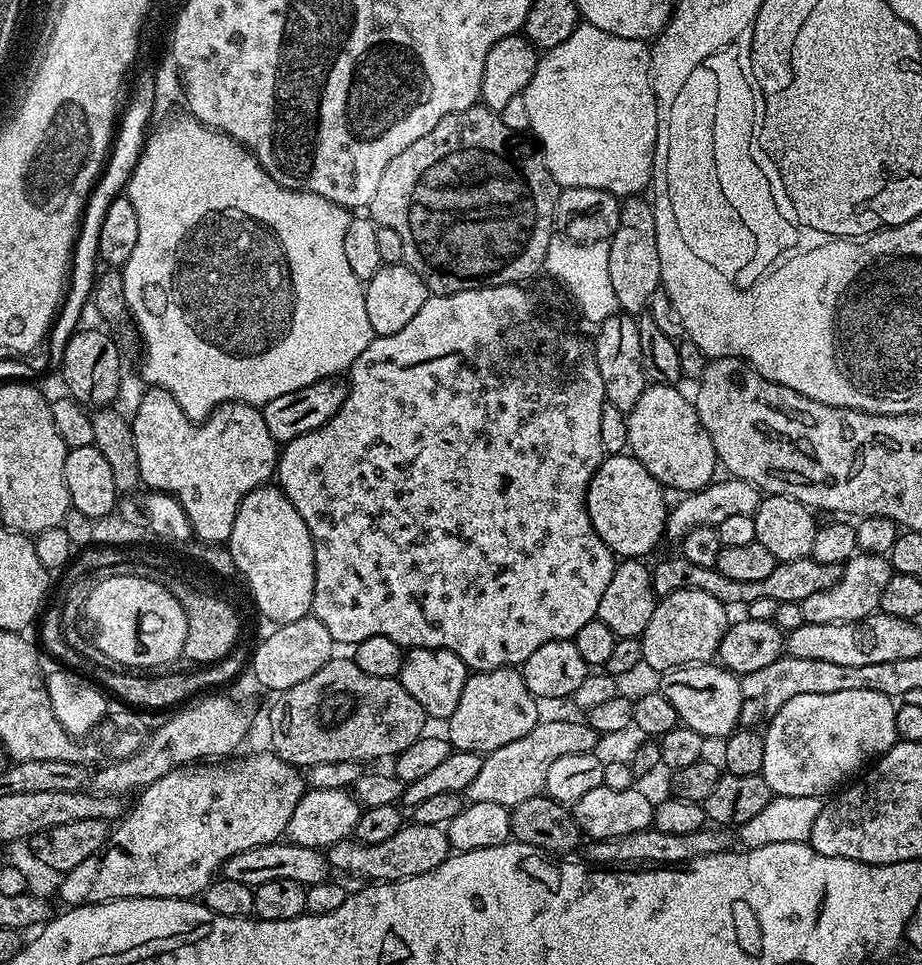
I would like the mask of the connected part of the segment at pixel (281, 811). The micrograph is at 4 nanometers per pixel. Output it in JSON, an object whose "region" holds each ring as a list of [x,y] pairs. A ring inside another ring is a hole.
{"region":[[[271,750],[248,756],[245,760],[236,759],[208,762],[203,766],[181,766],[146,786],[135,797],[136,805],[133,808],[131,805],[115,825],[117,828],[111,829],[102,850],[90,854],[90,858],[74,866],[74,870],[63,873],[60,896],[65,905],[105,904],[107,900],[130,898],[196,898],[212,883],[224,864],[234,858],[234,854],[254,850],[254,846],[277,843],[287,833],[294,806],[298,806],[304,796],[305,777],[296,765],[278,758]]]}

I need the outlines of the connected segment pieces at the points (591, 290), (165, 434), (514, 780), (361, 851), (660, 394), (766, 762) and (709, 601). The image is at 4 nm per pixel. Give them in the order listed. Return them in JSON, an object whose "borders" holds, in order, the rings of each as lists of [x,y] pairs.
{"borders":[[[[563,234],[553,235],[546,250],[543,271],[549,272],[572,295],[577,310],[592,323],[592,326],[599,326],[606,318],[617,315],[618,298],[614,298],[614,285],[610,282],[610,254],[607,240],[583,244],[574,242]]],[[[149,387],[148,393],[141,398],[136,404],[136,413],[130,416],[132,433],[134,434],[134,446],[138,446],[138,470],[140,471],[140,479],[143,487],[148,490],[158,492],[166,492],[171,496],[175,496],[178,503],[181,504],[182,510],[185,511],[186,518],[192,527],[195,539],[204,540],[205,545],[224,544],[230,538],[230,530],[234,530],[234,518],[238,514],[238,506],[242,502],[242,498],[246,498],[246,494],[250,494],[250,490],[260,488],[262,485],[273,479],[278,463],[278,442],[270,434],[270,430],[266,430],[266,422],[264,421],[263,411],[259,407],[243,402],[229,402],[221,404],[219,408],[214,409],[207,420],[199,422],[186,418],[186,414],[182,410],[182,406],[178,406],[178,402],[174,402],[174,398],[161,388]]],[[[541,719],[534,730],[518,738],[518,742],[510,742],[510,746],[502,746],[484,756],[482,770],[478,770],[474,782],[470,782],[468,787],[467,799],[471,802],[498,802],[498,806],[511,810],[518,802],[526,802],[526,798],[534,798],[544,792],[546,770],[550,770],[551,764],[562,758],[562,754],[593,751],[597,747],[596,740],[598,734],[583,719]]],[[[411,822],[389,838],[387,842],[361,844],[355,838],[349,838],[333,844],[327,849],[326,855],[337,873],[345,872],[348,876],[369,876],[372,882],[387,882],[389,880],[405,880],[418,874],[426,874],[434,870],[434,866],[442,866],[450,855],[447,831],[441,826],[422,826]]],[[[649,383],[643,394],[634,402],[634,406],[626,413],[628,417],[628,446],[627,451],[635,456],[659,484],[665,489],[677,488],[677,493],[687,494],[700,492],[706,485],[711,484],[718,472],[718,461],[714,442],[708,437],[708,432],[702,426],[702,422],[696,413],[696,405],[680,393],[679,387],[670,384]]],[[[838,690],[838,694],[798,694],[798,698],[790,698],[790,702],[778,710],[775,718],[768,721],[763,733],[766,758],[762,758],[762,775],[765,782],[778,796],[824,798],[835,793],[865,765],[896,745],[896,709],[893,697],[878,694],[878,690]]],[[[678,590],[663,597],[657,603],[654,614],[650,614],[650,623],[647,624],[643,636],[639,637],[644,660],[662,674],[669,672],[671,668],[680,668],[683,664],[702,664],[711,661],[719,653],[724,631],[729,626],[728,612],[726,605],[718,602],[714,594],[706,594],[706,590]]]]}

